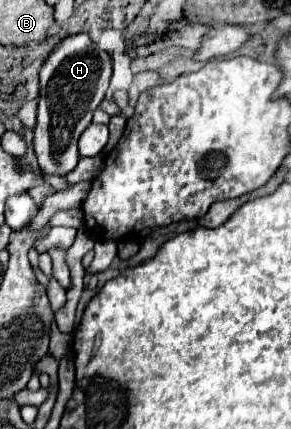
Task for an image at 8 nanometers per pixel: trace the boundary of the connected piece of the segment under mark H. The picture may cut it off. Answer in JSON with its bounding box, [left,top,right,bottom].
[34,34,112,176]

